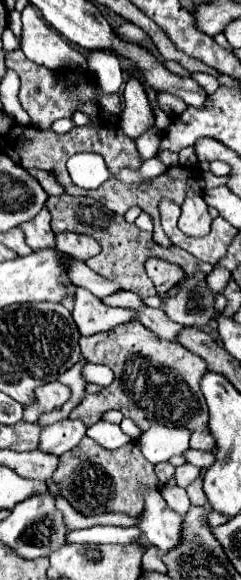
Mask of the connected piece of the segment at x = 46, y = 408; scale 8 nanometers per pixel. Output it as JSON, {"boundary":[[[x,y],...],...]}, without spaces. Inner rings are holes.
{"boundary":[[[51,382],[35,388],[35,400],[23,410],[25,422],[37,422],[41,414],[47,414],[55,408],[61,408],[69,398],[69,388],[61,382]]]}

